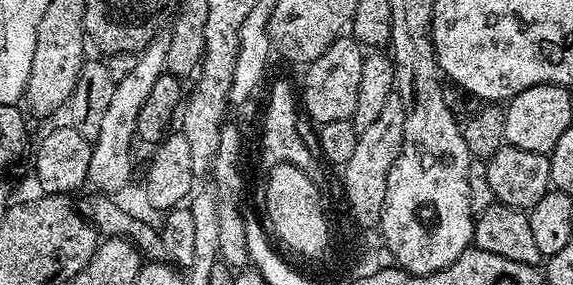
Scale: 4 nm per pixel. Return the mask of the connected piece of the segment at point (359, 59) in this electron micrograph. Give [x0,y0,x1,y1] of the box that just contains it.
[303,35,366,126]

